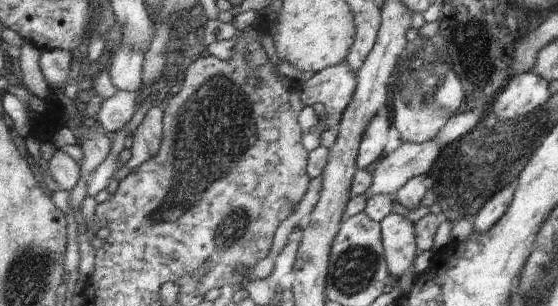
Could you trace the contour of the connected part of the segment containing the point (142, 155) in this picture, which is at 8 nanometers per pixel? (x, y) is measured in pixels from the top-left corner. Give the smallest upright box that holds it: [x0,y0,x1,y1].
[116,106,164,182]

